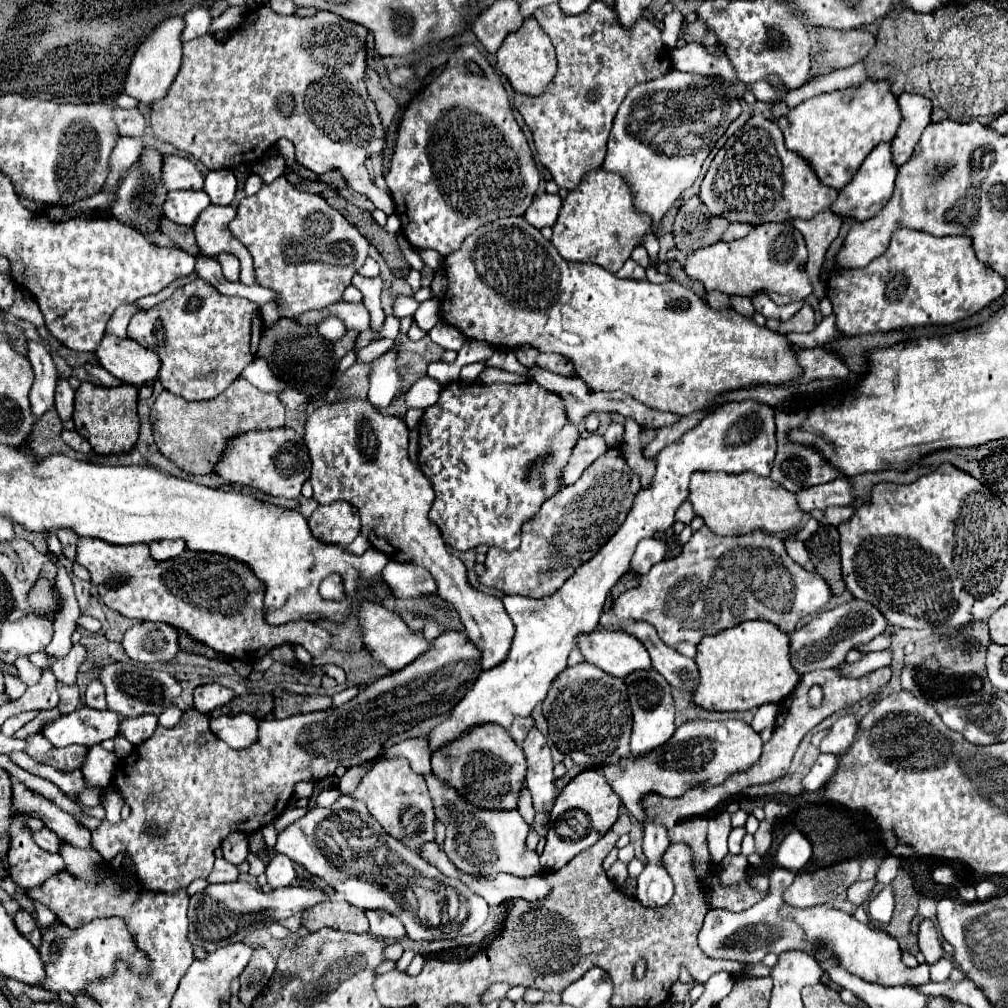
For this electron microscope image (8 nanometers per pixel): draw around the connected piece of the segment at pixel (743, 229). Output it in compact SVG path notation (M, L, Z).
M732 223L732 225L726 229L726 233L722 235L722 241L742 239L742 237L746 237L754 227L756 227L756 225L752 225L752 223Z

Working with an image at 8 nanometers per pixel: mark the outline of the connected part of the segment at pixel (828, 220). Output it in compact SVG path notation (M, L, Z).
M830 209L814 215L812 219L792 219L790 221L804 237L806 247L808 247L808 263L806 263L806 273L812 281L814 295L818 299L824 299L824 287L820 281L820 269L824 261L824 253L830 247L830 243L838 237L842 219L834 215Z

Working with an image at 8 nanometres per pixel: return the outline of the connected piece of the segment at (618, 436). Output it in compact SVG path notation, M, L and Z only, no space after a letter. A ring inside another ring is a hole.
M612 423L612 425L606 429L604 439L606 439L608 447L614 447L616 443L620 443L620 441L622 441L622 435L624 435L624 427L622 427L620 423Z

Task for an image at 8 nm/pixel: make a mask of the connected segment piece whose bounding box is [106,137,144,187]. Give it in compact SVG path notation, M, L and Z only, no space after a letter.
M120 137L114 147L114 155L110 161L110 179L106 179L106 183L118 187L118 181L122 179L124 171L138 161L142 147L142 137Z

